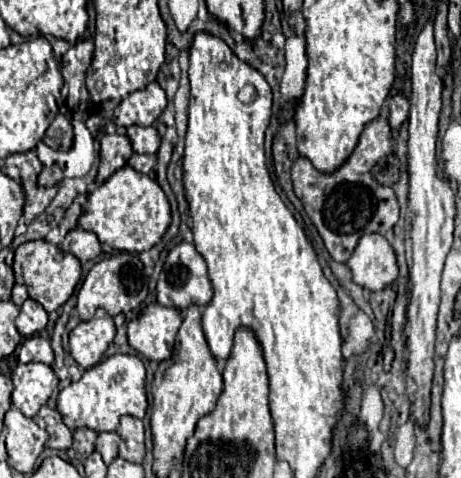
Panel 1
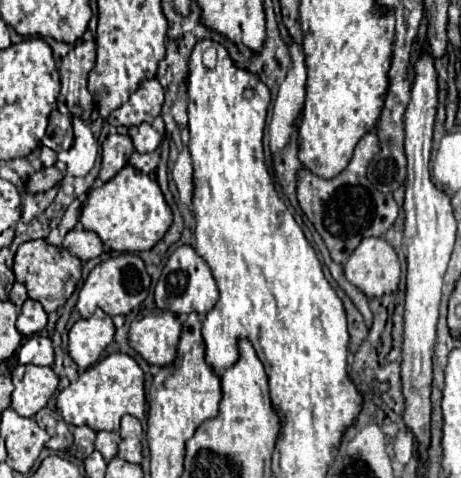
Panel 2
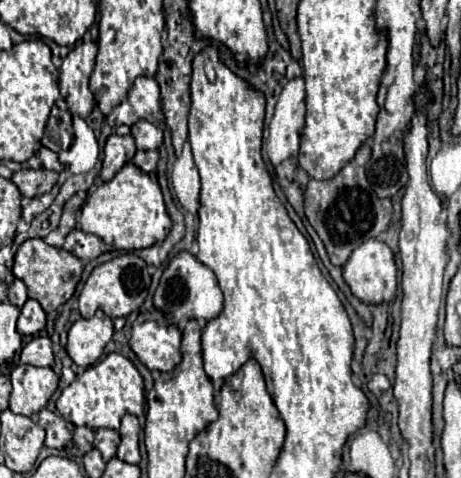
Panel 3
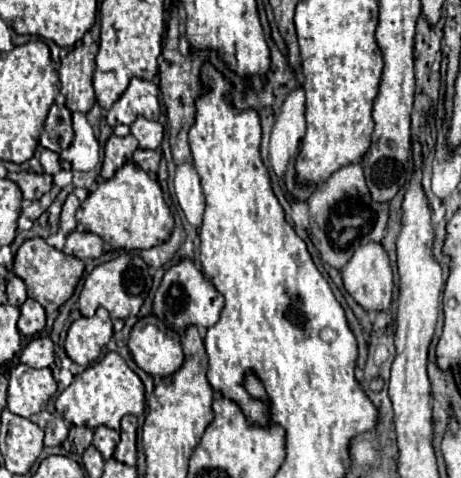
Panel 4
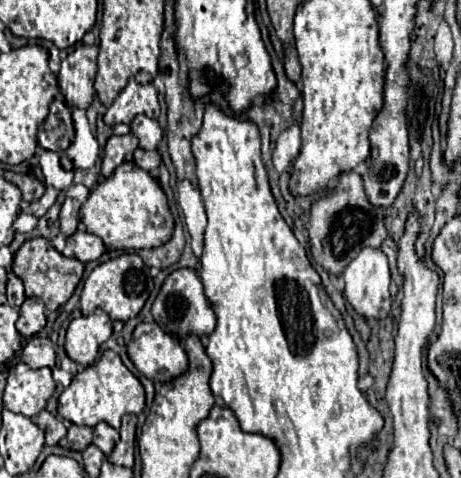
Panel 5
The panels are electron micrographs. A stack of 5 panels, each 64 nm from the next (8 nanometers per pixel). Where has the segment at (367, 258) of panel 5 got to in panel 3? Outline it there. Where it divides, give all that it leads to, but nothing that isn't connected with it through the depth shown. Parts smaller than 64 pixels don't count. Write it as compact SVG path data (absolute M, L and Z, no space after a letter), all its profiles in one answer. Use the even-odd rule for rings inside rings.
M366 240L360 244L348 262L342 266L342 274L346 284L350 286L352 294L360 298L366 304L380 304L380 302L390 302L396 294L396 262L392 250L380 242L380 240Z

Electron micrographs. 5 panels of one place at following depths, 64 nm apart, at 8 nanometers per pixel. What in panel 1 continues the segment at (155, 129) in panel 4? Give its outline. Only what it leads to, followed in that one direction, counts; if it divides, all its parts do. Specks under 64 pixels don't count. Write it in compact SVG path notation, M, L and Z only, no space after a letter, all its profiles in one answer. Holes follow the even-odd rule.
M130 126L126 136L130 138L134 152L158 152L160 136L154 126Z

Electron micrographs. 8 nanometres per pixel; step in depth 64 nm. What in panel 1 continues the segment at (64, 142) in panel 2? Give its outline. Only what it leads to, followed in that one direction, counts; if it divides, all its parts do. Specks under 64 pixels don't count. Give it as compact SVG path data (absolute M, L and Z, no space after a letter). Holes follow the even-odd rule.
M58 113L42 138L42 142L54 150L67 151L73 144L73 126L63 114Z

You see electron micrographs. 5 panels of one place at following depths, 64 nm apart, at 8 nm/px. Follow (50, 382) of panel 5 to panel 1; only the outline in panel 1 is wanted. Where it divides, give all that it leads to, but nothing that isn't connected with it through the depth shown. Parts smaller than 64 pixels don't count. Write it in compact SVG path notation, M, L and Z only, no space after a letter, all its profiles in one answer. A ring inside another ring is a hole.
M18 364L12 372L12 406L32 418L58 386L54 370L46 364Z

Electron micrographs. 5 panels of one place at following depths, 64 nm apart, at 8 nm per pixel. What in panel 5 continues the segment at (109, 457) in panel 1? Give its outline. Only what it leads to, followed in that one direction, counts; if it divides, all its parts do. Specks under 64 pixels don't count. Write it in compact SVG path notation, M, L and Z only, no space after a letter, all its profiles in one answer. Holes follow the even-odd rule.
M100 422L96 428L94 428L94 440L92 444L96 444L106 456L112 452L114 444L120 440L120 434L118 430L114 430L112 426L108 426L106 422Z

